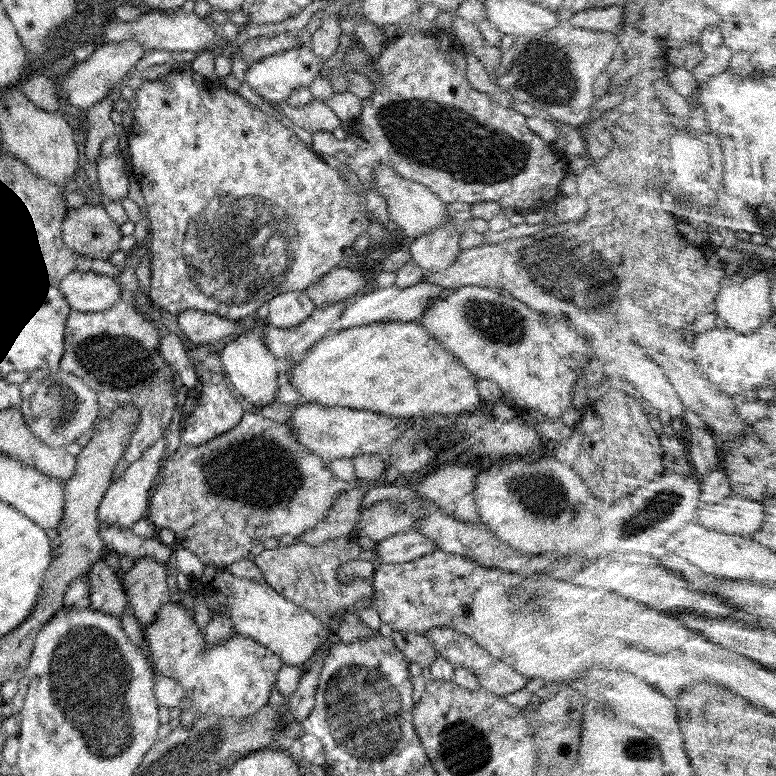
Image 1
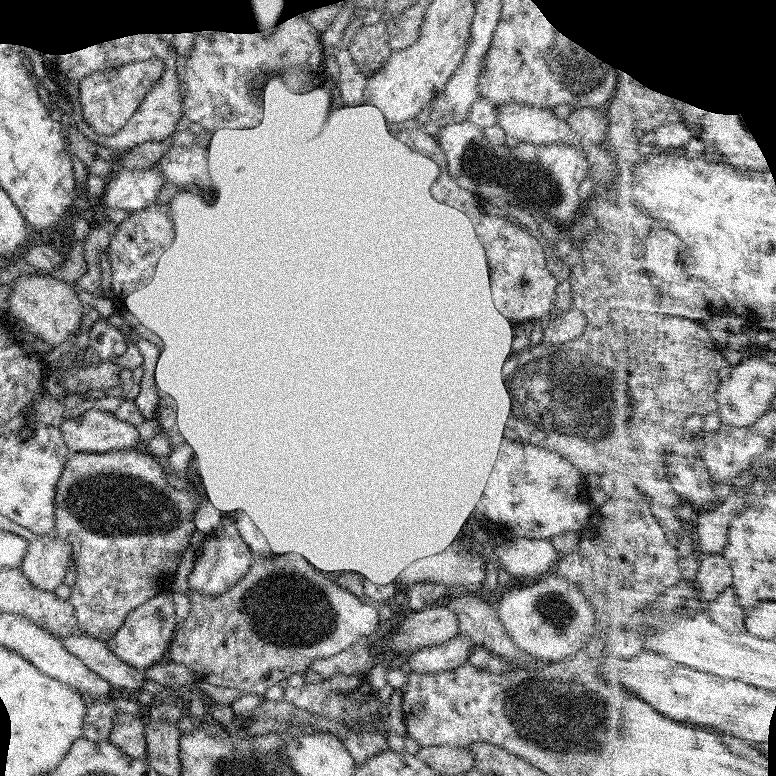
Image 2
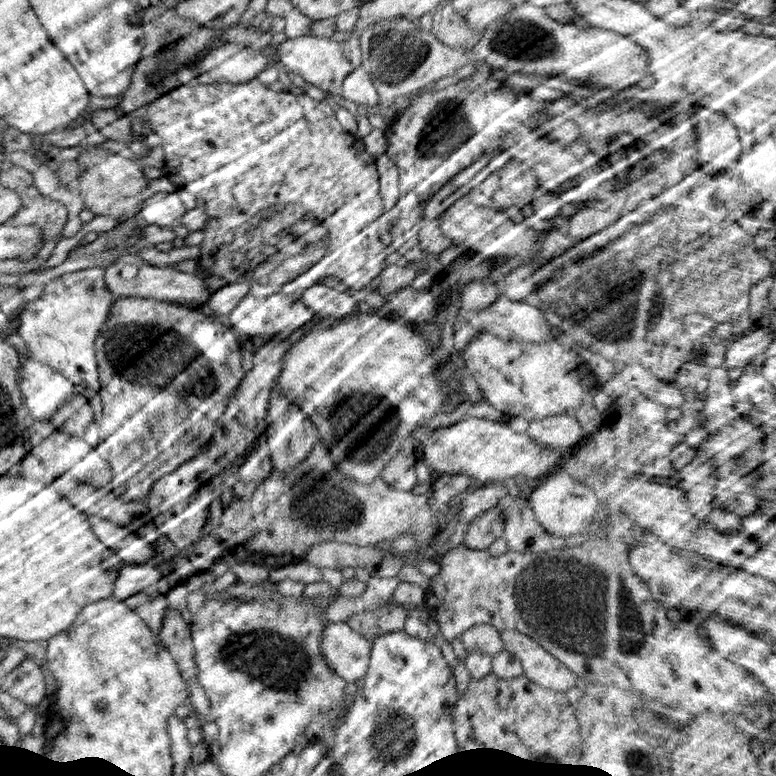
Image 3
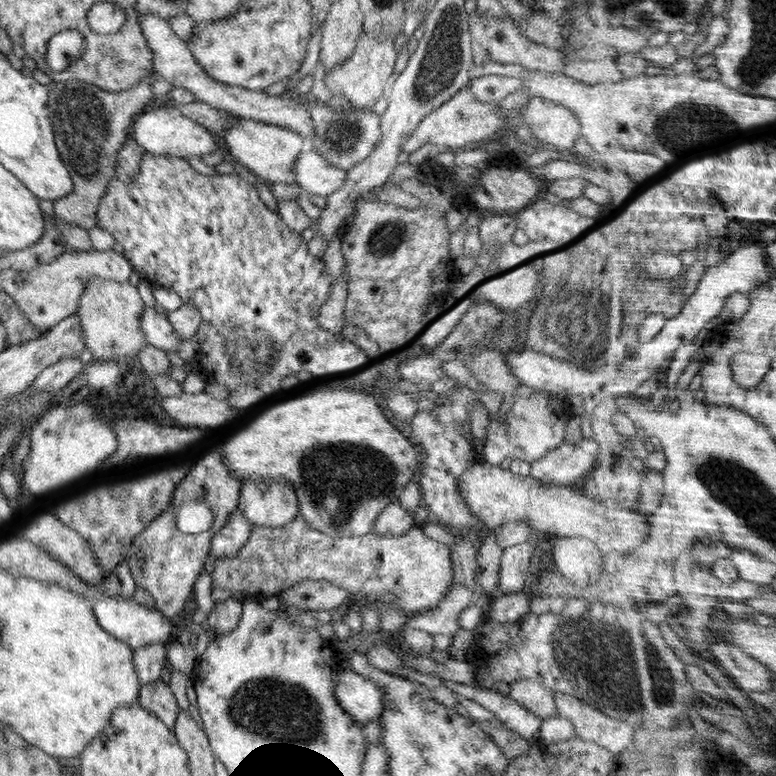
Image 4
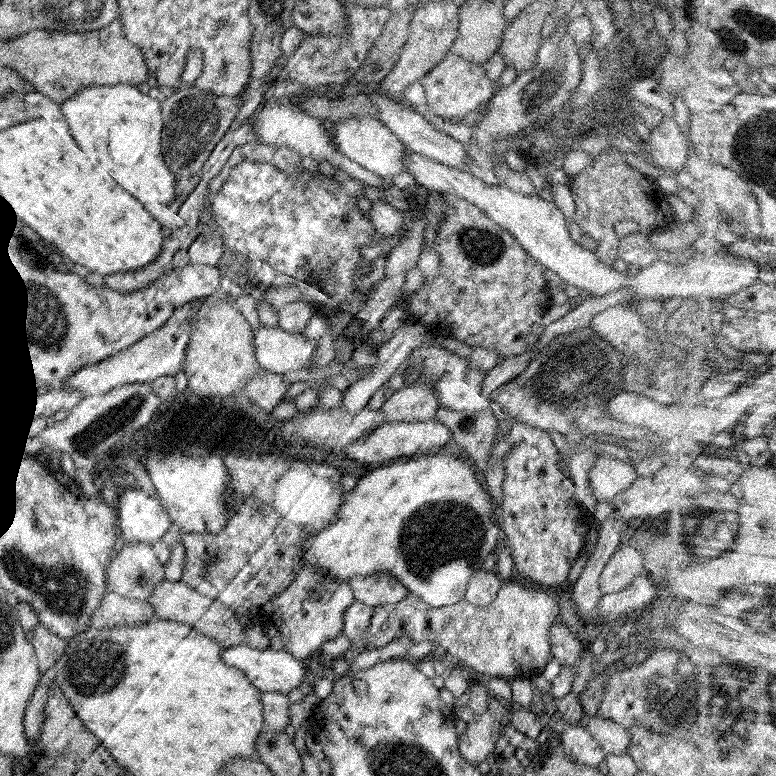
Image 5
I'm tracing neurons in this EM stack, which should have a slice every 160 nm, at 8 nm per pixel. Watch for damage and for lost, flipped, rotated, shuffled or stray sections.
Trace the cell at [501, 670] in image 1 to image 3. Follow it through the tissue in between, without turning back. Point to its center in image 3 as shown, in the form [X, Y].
[538, 665]

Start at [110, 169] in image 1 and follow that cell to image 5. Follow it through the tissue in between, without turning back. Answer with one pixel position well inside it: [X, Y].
[273, 350]

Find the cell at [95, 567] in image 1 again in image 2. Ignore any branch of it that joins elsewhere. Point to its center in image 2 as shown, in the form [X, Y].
[128, 733]

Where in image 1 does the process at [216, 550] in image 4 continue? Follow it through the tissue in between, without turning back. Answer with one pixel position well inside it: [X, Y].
[210, 409]

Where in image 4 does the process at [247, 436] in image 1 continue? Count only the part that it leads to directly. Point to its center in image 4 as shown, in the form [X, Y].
[417, 569]

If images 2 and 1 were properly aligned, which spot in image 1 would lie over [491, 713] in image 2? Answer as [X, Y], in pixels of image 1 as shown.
[477, 601]

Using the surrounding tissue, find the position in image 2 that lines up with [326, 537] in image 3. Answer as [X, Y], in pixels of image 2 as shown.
[308, 648]

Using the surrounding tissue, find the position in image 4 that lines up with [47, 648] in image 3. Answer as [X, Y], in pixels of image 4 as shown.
[75, 761]

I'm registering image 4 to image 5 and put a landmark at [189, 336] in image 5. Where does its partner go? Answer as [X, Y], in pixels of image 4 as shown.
[103, 326]

